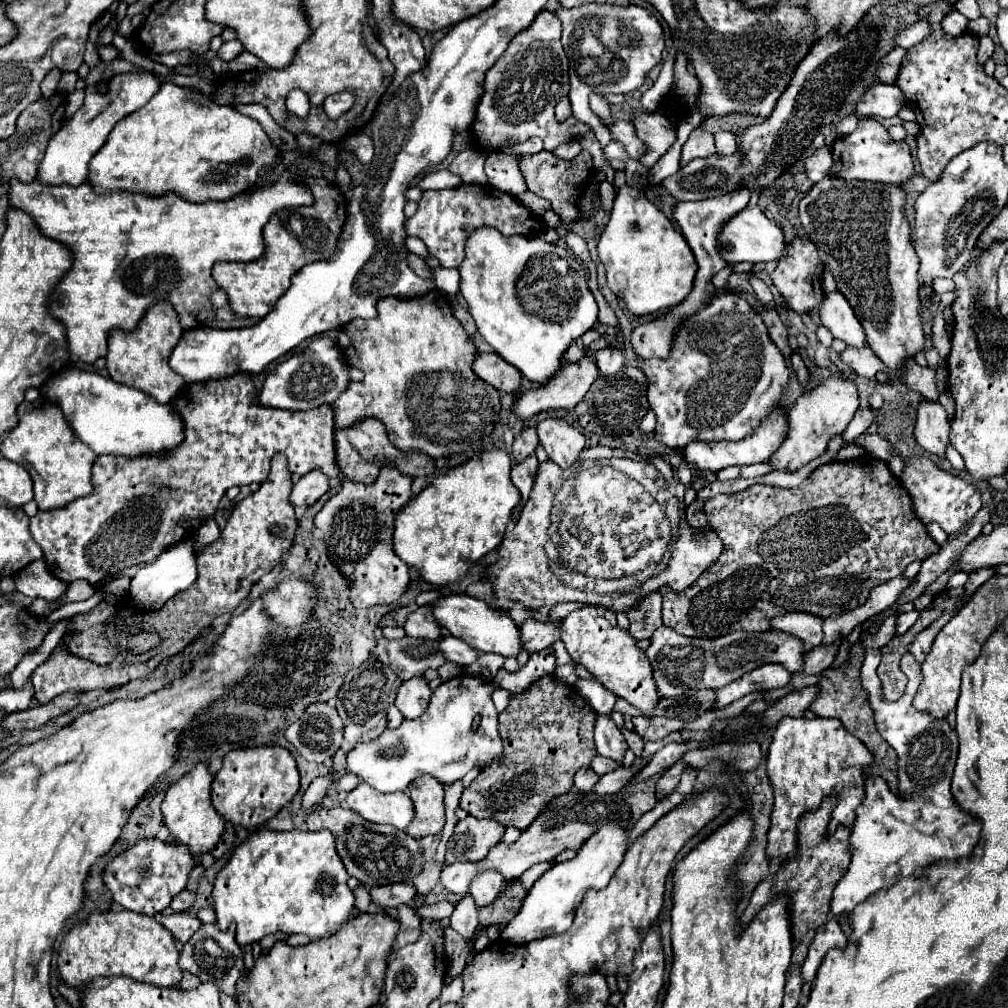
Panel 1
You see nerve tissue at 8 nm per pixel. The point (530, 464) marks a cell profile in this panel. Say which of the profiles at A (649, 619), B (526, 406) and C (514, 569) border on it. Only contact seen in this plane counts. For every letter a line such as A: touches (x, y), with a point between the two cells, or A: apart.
A: apart
B: apart
C: touches (532, 485)

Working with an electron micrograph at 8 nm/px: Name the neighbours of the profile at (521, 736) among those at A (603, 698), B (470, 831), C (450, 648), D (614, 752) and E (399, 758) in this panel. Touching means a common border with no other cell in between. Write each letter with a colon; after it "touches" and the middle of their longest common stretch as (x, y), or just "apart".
A: touches (585, 699)
B: touches (488, 817)
C: apart
D: touches (593, 736)
E: touches (501, 743)

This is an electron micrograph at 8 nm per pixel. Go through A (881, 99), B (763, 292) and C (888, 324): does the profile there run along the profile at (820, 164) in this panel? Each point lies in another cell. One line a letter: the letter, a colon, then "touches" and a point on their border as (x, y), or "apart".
A: apart
B: apart
C: touches (822, 179)

